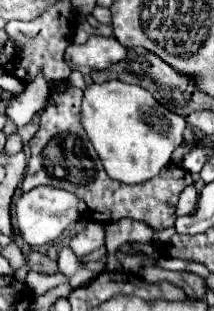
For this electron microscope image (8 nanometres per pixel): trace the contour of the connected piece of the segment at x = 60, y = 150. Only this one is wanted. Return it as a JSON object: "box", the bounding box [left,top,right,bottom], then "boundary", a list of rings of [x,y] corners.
{"box":[22,86,192,230],"boundary":[[[68,86],[64,92],[54,92],[50,96],[40,118],[40,130],[28,142],[30,162],[28,162],[28,172],[22,180],[22,192],[42,184],[58,186],[68,192],[76,192],[76,196],[80,198],[80,214],[86,220],[110,222],[110,220],[132,218],[150,224],[154,230],[164,230],[174,226],[178,196],[186,186],[192,184],[190,172],[186,172],[180,166],[168,166],[156,178],[134,186],[108,178],[100,158],[96,156],[88,136],[80,126],[78,120],[80,102],[82,102],[82,90],[74,86]]]}

